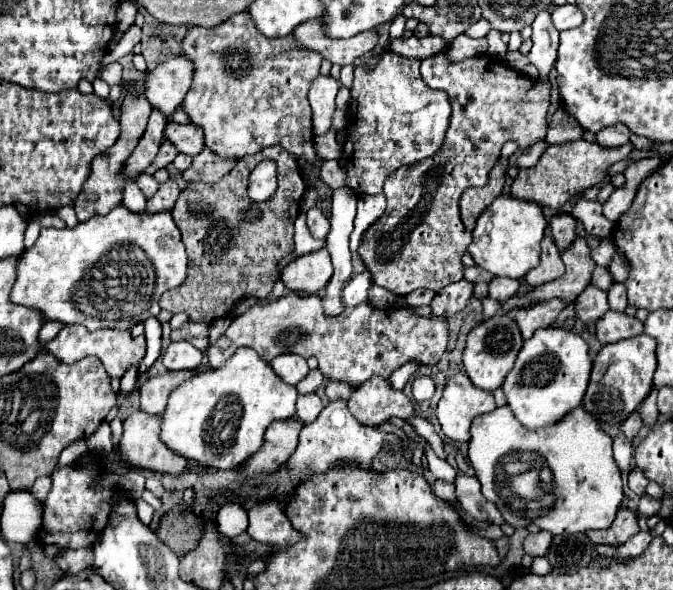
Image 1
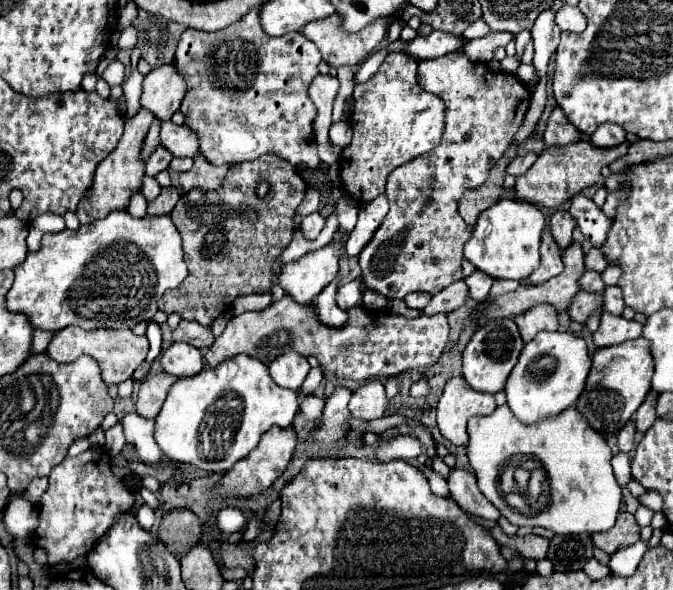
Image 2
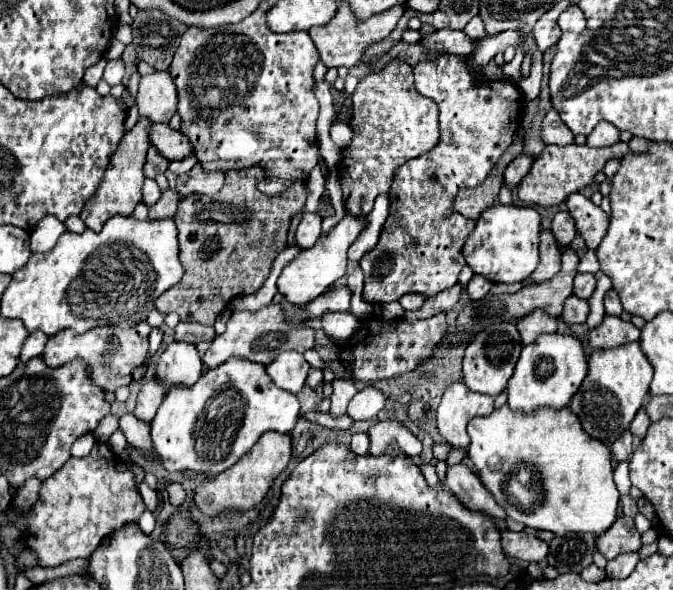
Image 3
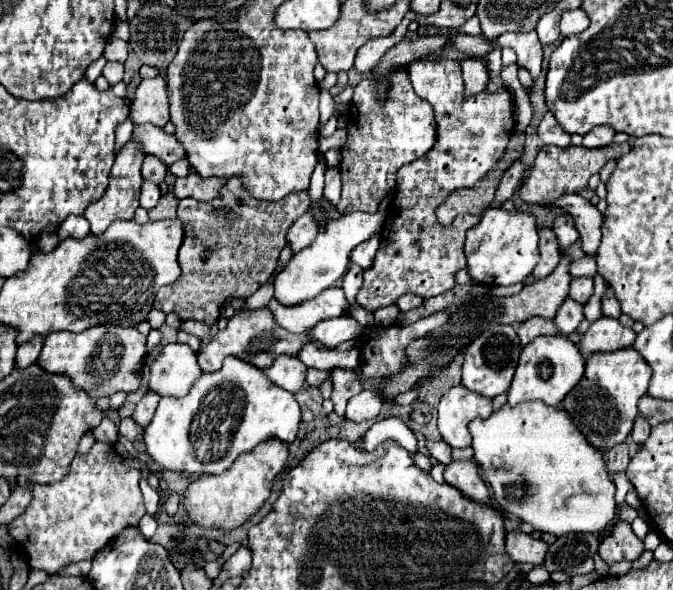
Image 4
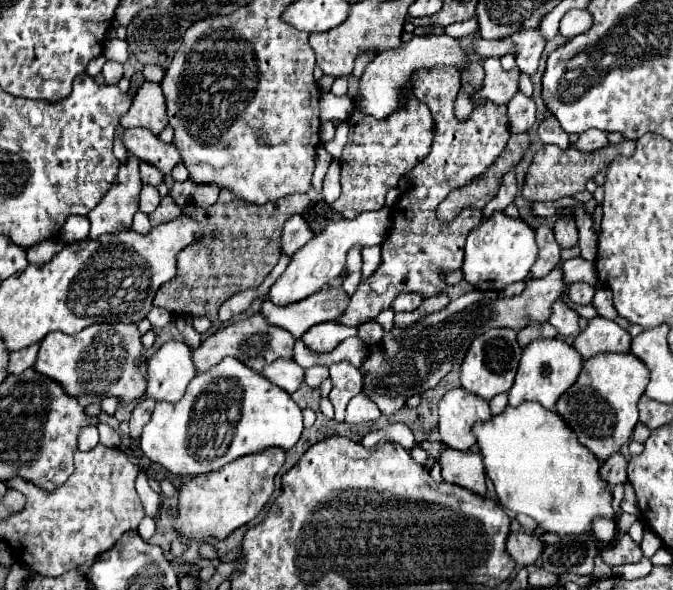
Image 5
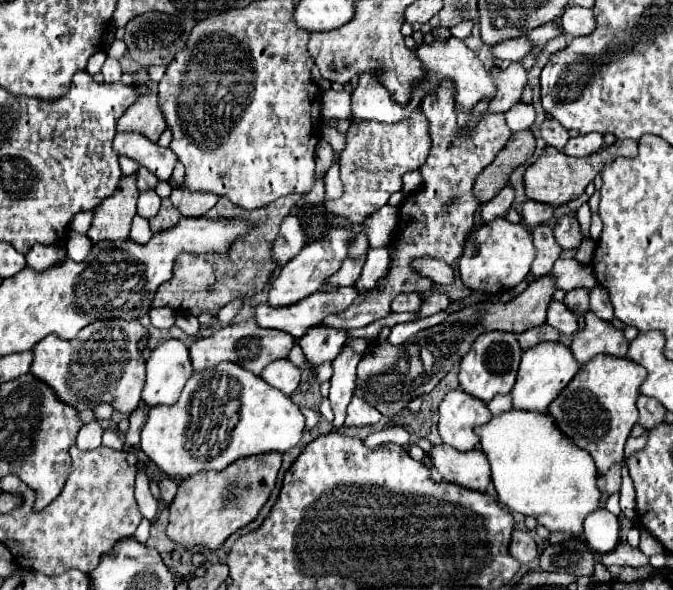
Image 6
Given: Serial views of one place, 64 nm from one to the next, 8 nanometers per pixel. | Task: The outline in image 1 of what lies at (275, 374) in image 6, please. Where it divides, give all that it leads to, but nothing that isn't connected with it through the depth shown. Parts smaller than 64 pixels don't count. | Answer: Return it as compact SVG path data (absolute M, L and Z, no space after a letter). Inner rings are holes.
M280 354L272 360L272 370L276 372L276 376L286 382L286 384L292 384L296 386L306 374L308 374L308 364L302 356L296 356L296 354Z

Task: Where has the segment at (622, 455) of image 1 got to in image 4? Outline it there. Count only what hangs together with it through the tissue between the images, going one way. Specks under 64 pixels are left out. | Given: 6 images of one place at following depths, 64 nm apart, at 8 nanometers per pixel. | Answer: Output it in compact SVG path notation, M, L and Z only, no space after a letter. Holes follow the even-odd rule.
M616 474L616 478L612 478L614 486L616 486L616 504L620 506L624 502L624 496L628 494L628 490L632 490L632 482L626 478L626 474Z

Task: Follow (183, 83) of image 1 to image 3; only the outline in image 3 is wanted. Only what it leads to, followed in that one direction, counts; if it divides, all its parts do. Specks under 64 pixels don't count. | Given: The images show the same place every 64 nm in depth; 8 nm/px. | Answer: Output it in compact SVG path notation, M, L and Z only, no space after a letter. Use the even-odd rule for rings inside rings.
M170 72L142 76L136 94L136 106L140 118L166 124L176 114L176 86Z

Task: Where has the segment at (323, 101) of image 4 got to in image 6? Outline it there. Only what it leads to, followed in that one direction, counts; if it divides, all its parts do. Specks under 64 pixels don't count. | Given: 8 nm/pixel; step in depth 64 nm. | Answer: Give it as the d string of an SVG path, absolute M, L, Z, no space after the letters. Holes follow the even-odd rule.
M328 90L322 96L322 118L324 120L338 120L348 118L350 114L350 92L334 92Z

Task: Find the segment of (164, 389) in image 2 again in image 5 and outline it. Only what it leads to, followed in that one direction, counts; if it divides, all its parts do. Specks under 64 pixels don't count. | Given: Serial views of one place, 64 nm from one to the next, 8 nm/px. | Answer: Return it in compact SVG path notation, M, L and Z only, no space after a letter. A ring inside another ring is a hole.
M142 398L140 402L138 402L138 406L134 408L134 412L132 412L132 416L130 416L130 438L132 440L138 440L140 438L140 432L142 432L142 428L144 428L144 424L148 424L148 420L150 420L150 416L152 416L152 408L154 408L154 400L150 400L150 398Z

